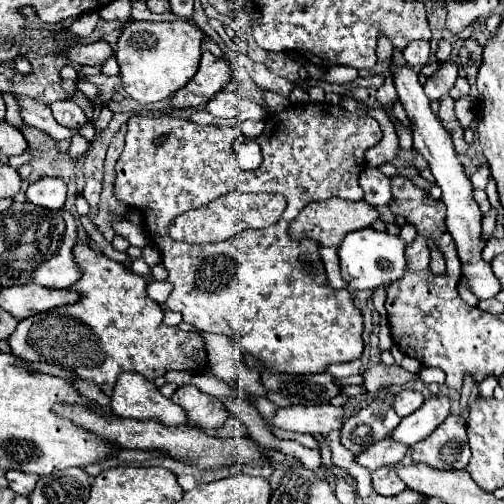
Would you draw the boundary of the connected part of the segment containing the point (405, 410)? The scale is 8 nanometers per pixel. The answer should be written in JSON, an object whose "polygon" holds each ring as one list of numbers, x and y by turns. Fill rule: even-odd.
{"polygon":[[403,389,395,395,395,401,393,401,393,409,397,411,399,417,407,417,411,415,413,411,417,411,421,405,423,405,423,395,419,391,411,391,411,389]]}

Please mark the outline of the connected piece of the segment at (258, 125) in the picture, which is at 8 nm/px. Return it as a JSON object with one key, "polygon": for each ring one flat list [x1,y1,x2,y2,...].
{"polygon":[[249,119,249,121,241,123,241,131,243,131,245,137,257,137,257,135,261,135,263,127,265,127,265,123,261,119]]}

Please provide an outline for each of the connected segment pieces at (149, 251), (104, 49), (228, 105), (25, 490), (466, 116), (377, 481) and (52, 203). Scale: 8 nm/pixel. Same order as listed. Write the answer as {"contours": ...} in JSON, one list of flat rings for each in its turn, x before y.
{"contours":[[[145,245,143,247,143,261,149,265,149,267,155,267,161,263,161,251,155,247,155,245]],[[97,41,88,45,74,43,67,49,67,59,77,61,81,65,101,65,107,57,111,57,111,53,113,49,107,41]],[[221,91,217,93,207,105,205,109,215,115,215,117,223,117,223,119,233,119,239,115,239,95,237,93,227,93]],[[15,469,7,471,5,477,7,477,7,481,9,481,9,487,11,487,15,493,25,495,25,497,35,489,37,479,39,479,37,475,27,475,25,471,15,471]],[[465,95,461,99,455,101,455,113,457,113,457,119,461,123,461,127,469,127,469,123,477,117,477,103,473,97]],[[393,465,375,469,375,471,371,473,371,485,373,485,373,489,375,489,379,495,383,495,383,497,393,497,393,495,399,495,401,491,407,489,407,485,397,477]],[[43,177,27,187,27,199,39,207,61,209,65,203,67,185,61,177]]]}

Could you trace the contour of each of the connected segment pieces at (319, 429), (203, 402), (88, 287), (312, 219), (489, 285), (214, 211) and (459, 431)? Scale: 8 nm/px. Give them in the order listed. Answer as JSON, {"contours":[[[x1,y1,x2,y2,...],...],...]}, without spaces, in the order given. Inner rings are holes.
{"contours":[[[299,405,285,407,275,413,269,421,275,427,295,431,295,433,319,433,325,435,333,429,341,429,345,421,345,409,333,405]],[[181,385,177,387,171,401,187,413,187,419,191,419,193,425,199,429,219,429,225,425,229,411,227,407,215,399,213,395,207,395,199,391,195,385]],[[87,243,75,245,75,261,83,277,71,287,81,293,75,305,45,311,43,317,23,319,7,339,15,357,59,365,81,379,91,379,111,395,121,371,133,369,153,381,169,369,203,369,207,351,203,337,163,323,163,309,145,293,147,279,123,263,107,259]],[[327,199,309,203,291,223,291,239,315,239,321,247,339,247,343,237,351,231,365,229,377,219,377,211,365,201,345,201,345,199]],[[397,67,397,69,393,69,393,79,395,79,397,95,399,95,403,107,407,111,407,115,409,115,413,131,415,131,413,147,427,159,427,163,431,167,431,173,435,175,437,185,443,191,441,199,447,205,445,223,447,223,447,229,449,229,451,237,455,239,455,245,457,245,457,255,459,255,459,261,461,261,461,279,469,285,469,289,475,293,477,299,481,299,481,301,491,299,501,291,501,283,493,275,489,263,481,257,481,251,485,247,485,241,481,237,481,209,473,199,473,185,471,185,469,177,465,175,461,161,457,159,451,135,439,123,437,115,429,109,429,99,423,93,423,85,419,83,419,77,417,77,415,69]],[[227,193,215,199,213,203,187,211,179,217,175,217,169,225,169,235,175,241,185,243,219,243,229,239,231,235,237,235,245,229,265,229,269,225,275,225,281,219,281,213,285,211,285,197,281,193]],[[463,413,449,415,427,439,411,447,411,459,435,469,465,469,471,447]]]}

